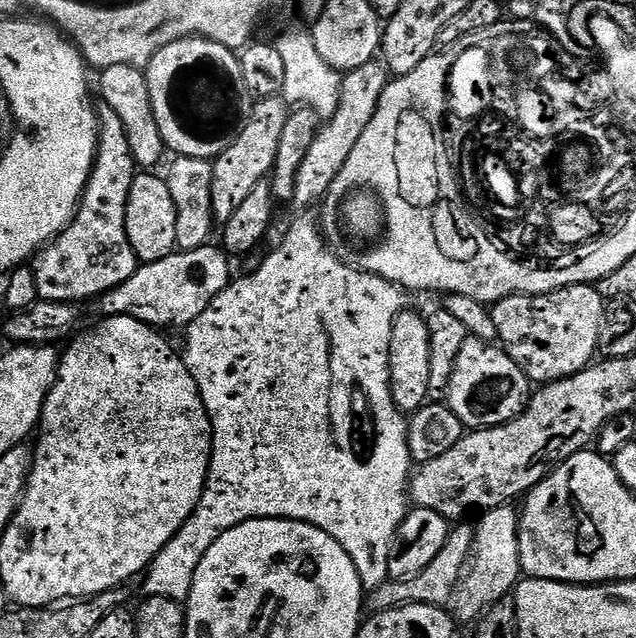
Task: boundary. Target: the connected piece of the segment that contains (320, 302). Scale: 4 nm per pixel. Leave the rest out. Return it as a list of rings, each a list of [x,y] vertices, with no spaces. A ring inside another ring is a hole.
[[[298,215],[286,229],[286,237],[278,245],[269,250],[270,254],[261,258],[257,269],[247,272],[247,277],[231,280],[230,285],[190,325],[185,326],[186,353],[184,360],[188,371],[194,377],[196,387],[204,399],[204,407],[210,416],[210,427],[214,430],[214,453],[210,457],[210,478],[206,481],[204,491],[200,495],[200,503],[194,514],[168,539],[168,543],[158,552],[154,562],[144,574],[144,593],[146,597],[163,597],[173,601],[185,602],[190,597],[192,583],[196,575],[196,567],[200,567],[200,559],[208,555],[208,547],[220,539],[222,533],[227,533],[232,527],[236,527],[245,521],[256,519],[268,519],[279,517],[282,521],[303,521],[314,525],[317,529],[324,530],[352,559],[356,571],[362,580],[363,590],[373,591],[379,589],[390,577],[388,571],[388,559],[394,546],[394,537],[398,534],[398,528],[408,512],[408,490],[412,476],[412,462],[410,460],[410,448],[408,447],[409,424],[397,403],[394,402],[394,392],[390,390],[390,344],[392,343],[392,327],[396,319],[407,308],[407,290],[401,285],[395,285],[393,281],[385,281],[374,273],[363,273],[361,269],[347,263],[337,253],[331,251],[326,243],[326,238],[320,228],[319,222],[314,221],[310,215]],[[326,341],[330,344],[330,365],[326,365]],[[358,384],[362,388],[364,396],[370,400],[374,408],[374,450],[370,453],[367,461],[361,461],[358,453],[354,450],[354,397],[348,390],[342,389],[346,385]]]

